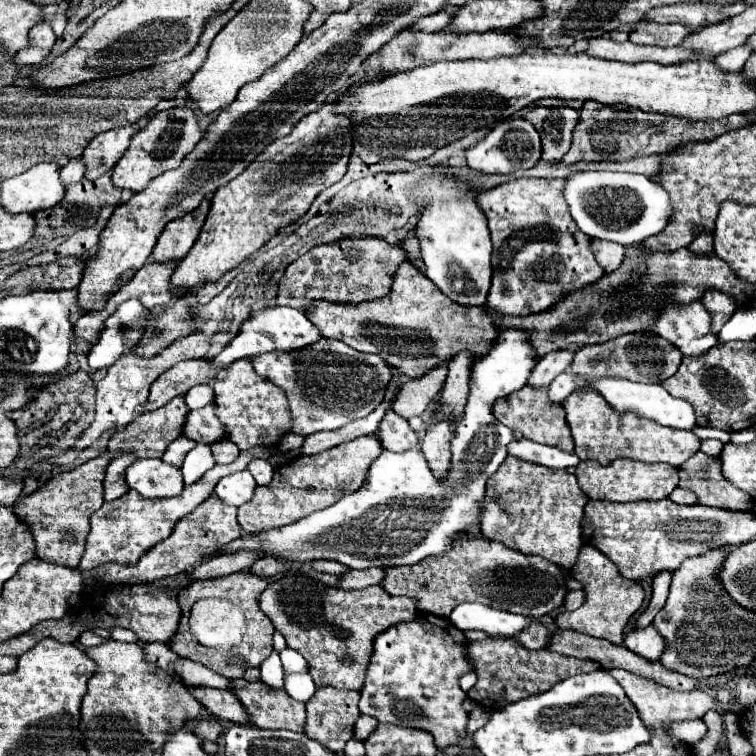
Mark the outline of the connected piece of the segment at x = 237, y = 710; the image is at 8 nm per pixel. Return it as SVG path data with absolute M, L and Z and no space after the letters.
M193 686L189 692L215 716L223 720L231 720L235 724L247 724L247 712L241 706L241 702L233 696L231 690L217 690L217 688L207 688L207 686Z

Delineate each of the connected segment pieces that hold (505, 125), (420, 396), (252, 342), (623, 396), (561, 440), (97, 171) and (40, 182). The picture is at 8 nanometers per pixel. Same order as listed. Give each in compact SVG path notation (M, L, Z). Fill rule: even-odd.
M505 120L496 125L481 142L471 146L466 152L466 157L467 166L477 172L483 171L481 174L508 174L519 168L533 168L541 158L541 138L535 126L527 120ZM485 162L487 165L484 167Z
M439 366L429 370L419 380L405 382L393 402L393 410L403 418L421 416L427 410L429 402L433 402L433 398L441 392L445 378L447 378L447 366Z
M273 306L265 308L259 314L251 314L249 320L241 324L239 334L223 348L221 354L213 358L215 370L223 372L231 362L241 360L241 358L255 358L265 352L289 352L289 350L301 350L305 346L311 346L313 342L321 340L321 332L317 326L313 326L307 316L295 308L283 308L283 306Z
M577 378L577 388L583 388L583 386L591 386L591 388L599 390L617 412L635 412L639 416L661 422L663 426L671 426L671 428L679 428L679 430L691 430L697 424L693 406L687 400L673 398L661 384L639 384L639 382L623 380L623 378L601 378L601 380L585 382L585 380Z
M527 384L521 390L505 396L505 398L499 398L493 404L493 416L499 418L499 422L505 424L507 428L515 430L517 436L529 438L529 440L539 442L539 444L557 446L565 452L573 452L573 438L571 438L569 424L565 420L565 410L563 410L561 404L553 404L549 400L549 394L547 394L545 386L533 388L533 386Z
M127 124L121 128L113 128L109 132L99 134L83 152L83 160L87 164L85 178L87 180L97 180L105 172L109 172L125 154L129 148L131 138L139 132L141 128L137 124Z
M53 162L35 164L25 174L1 180L1 204L11 214L35 214L53 208L65 196L65 186L59 178L61 168Z

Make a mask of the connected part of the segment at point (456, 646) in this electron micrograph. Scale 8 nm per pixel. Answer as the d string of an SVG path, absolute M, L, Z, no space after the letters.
M419 614L409 622L397 622L395 626L383 630L373 644L373 656L367 666L365 684L361 688L361 714L373 716L379 722L411 726L419 730L427 730L435 736L435 744L439 750L445 750L451 744L457 744L465 736L467 712L463 710L463 700L467 694L459 686L459 678L473 670L469 658L465 658L467 646L465 634L449 622L449 618L437 618L433 614Z

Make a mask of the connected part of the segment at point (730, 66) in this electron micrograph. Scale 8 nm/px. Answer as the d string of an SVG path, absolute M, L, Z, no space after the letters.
M737 46L725 54L719 54L719 58L715 60L725 72L741 72L747 58L751 56L751 50L749 46Z

